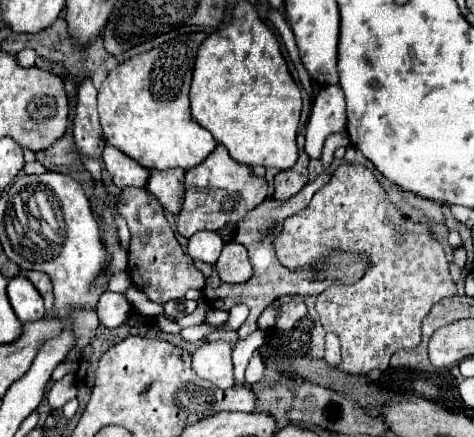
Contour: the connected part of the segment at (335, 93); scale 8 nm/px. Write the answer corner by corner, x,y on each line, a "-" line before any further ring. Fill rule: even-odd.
339,85
323,87
313,101
311,115
307,121
305,153
311,159
319,159
323,141
331,133
345,131
345,123
347,123
347,119
345,119
345,97
343,97
341,87

